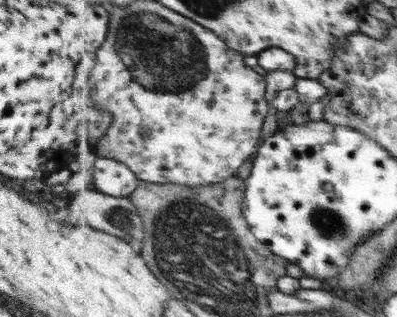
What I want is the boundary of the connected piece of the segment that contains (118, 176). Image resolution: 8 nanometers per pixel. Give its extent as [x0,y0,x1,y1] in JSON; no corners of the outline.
[93,158,141,197]

